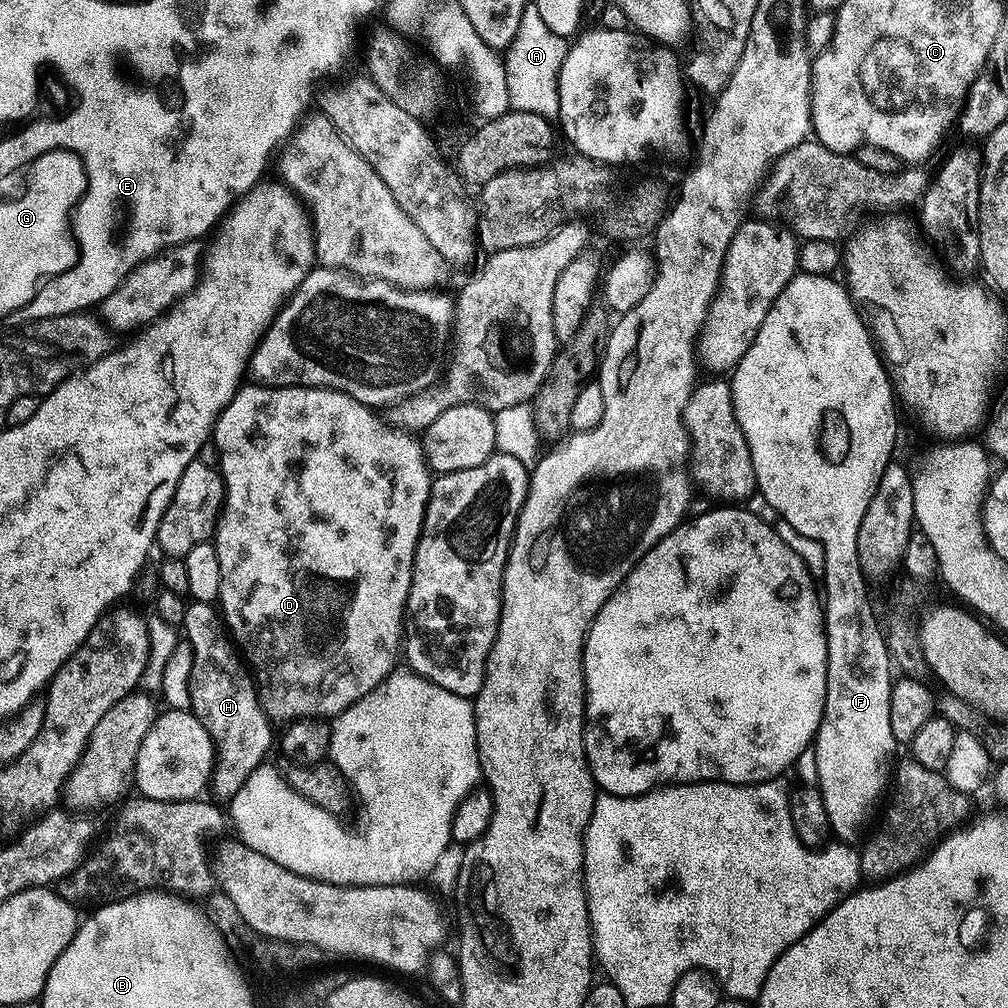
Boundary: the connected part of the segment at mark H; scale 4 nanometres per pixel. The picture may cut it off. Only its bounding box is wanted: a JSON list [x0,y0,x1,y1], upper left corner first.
[182,603,274,802]

